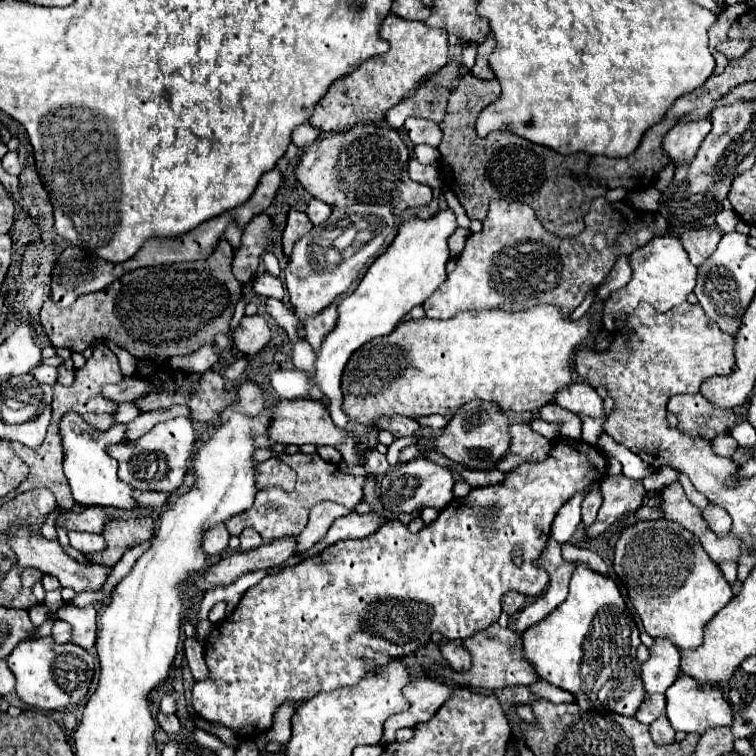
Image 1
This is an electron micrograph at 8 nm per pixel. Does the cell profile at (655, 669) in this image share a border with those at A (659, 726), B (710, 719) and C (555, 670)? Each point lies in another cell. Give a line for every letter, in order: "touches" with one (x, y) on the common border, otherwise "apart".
A: apart
B: touches (672, 684)
C: touches (641, 679)

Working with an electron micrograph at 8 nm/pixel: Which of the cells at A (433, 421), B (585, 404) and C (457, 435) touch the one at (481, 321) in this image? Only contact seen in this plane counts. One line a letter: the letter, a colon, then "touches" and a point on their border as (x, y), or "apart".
A: touches (433, 414)
B: touches (560, 390)
C: touches (481, 399)

